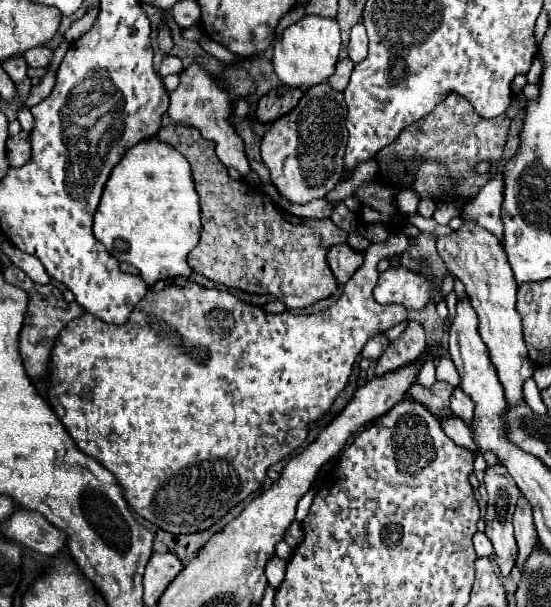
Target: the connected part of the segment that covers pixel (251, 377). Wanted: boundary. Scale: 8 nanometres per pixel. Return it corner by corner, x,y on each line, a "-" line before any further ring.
392,232
388,240
382,244
370,244
370,248
366,250
364,264
346,282
342,296
330,308
314,314
292,314
292,312
268,314
264,312
264,308
246,304
226,290
204,288
182,276
166,278
162,282
158,280
154,286
148,288
148,294
138,302
128,322
124,322
122,326
106,324
94,318
92,314
82,314
60,332
50,360
50,382
48,382
50,404
56,416
70,432
70,436
74,438
76,446
84,454
96,458
104,468
108,468
114,474
114,478
124,490
126,502
136,510
136,514
140,514
142,518
146,518
148,522
156,524
158,528
170,534
194,534
194,532
208,530
212,524
224,518
234,506
244,502
250,494
254,494
262,486
266,472
272,464
290,456
292,450
304,444
310,422
320,420
330,410
334,398
348,384
348,378
354,368
354,360
360,354
366,340
406,320
408,312
402,304
378,304
372,296
372,290
378,282
378,270
376,270
378,262
382,258
392,258
394,254
402,254
406,248
408,248
408,238
402,232

